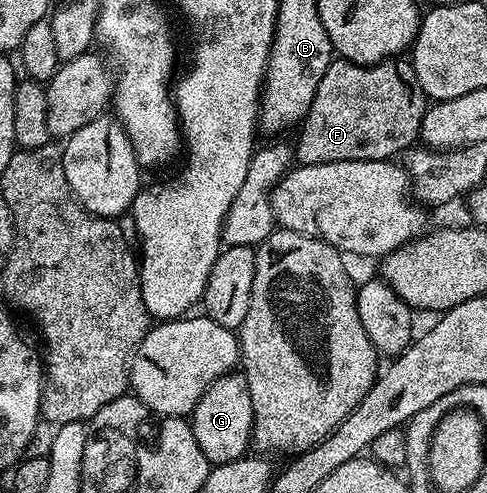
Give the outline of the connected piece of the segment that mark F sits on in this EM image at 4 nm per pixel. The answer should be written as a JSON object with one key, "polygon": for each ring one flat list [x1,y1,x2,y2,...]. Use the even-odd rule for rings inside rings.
{"polygon":[[341,59,331,60,328,71,324,71,324,79,320,79,320,87,316,87,316,95,312,99,312,107,306,112,305,117,300,122,302,130,298,133,298,145,293,146,294,155,298,165,319,165,320,163,340,163,341,161,388,161,397,158,399,155,405,154,419,140,420,137,420,108,414,102,414,97,410,94,411,82,405,81,413,78,414,67,409,60,391,59,389,61,378,61,374,65,357,65,351,61,343,61]]}

